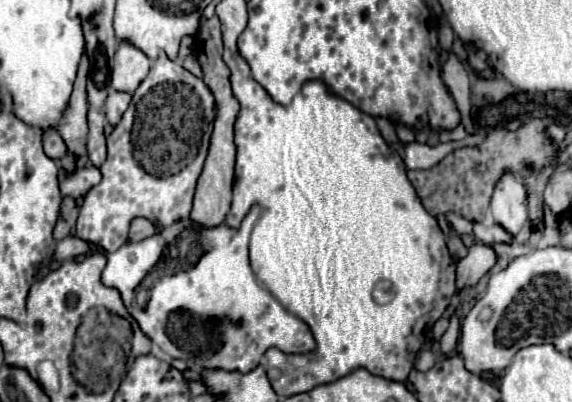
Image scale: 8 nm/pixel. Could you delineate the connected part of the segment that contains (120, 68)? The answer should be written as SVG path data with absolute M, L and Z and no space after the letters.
M120 44L114 56L112 86L122 92L134 92L138 84L146 78L150 68L148 56L142 56L134 44Z

